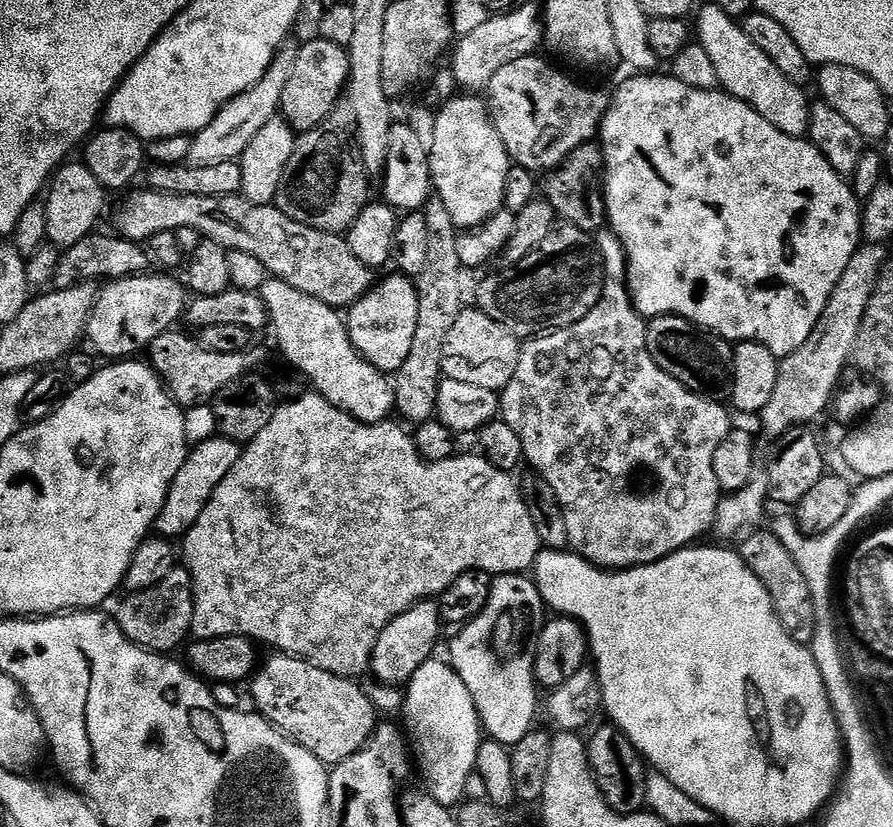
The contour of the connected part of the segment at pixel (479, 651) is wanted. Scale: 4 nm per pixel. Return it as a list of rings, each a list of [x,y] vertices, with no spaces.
[[[500,574],[493,579],[492,593],[484,609],[463,625],[452,640],[450,663],[462,682],[466,682],[485,735],[507,748],[520,742],[535,727],[539,694],[536,683],[536,639],[546,623],[544,612],[546,605],[536,588],[535,579],[524,574]]]

